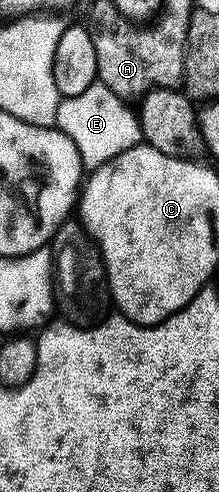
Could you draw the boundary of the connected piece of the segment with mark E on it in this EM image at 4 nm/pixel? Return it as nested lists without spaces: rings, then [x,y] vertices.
[[[102,83],[91,84],[82,90],[82,94],[65,96],[58,106],[56,127],[67,134],[70,142],[80,155],[80,163],[85,169],[95,170],[106,161],[114,159],[118,154],[130,150],[141,143],[140,122],[135,111],[110,86]]]

